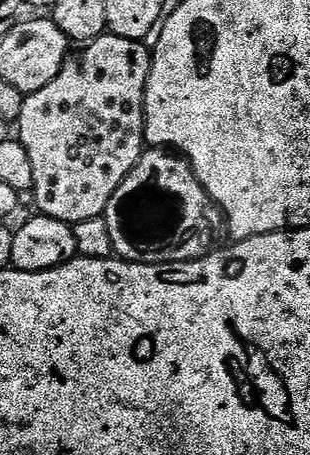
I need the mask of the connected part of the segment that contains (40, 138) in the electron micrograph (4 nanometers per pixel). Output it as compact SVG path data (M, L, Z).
M109 33L85 48L82 60L67 58L60 73L44 89L26 96L20 120L20 138L32 160L32 198L43 215L71 225L106 214L112 193L142 159L146 143L146 82L152 51L145 42Z

